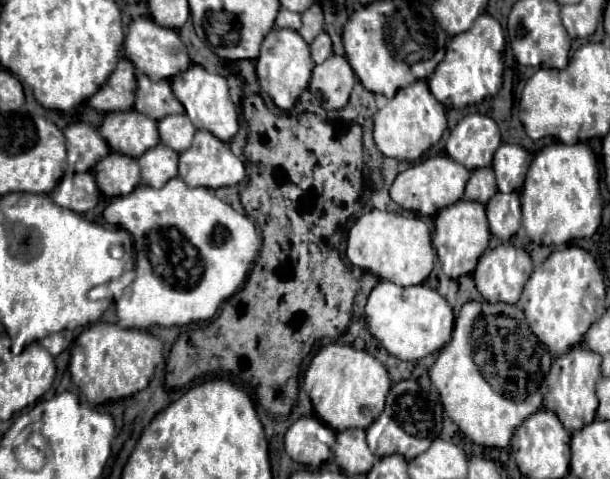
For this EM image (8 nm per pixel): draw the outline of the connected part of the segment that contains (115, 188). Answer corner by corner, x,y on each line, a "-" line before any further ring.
109,153
109,157
105,157
103,161
99,161
99,165
95,165
93,173
101,193
107,197
127,195
141,181
137,161
133,157
119,153

